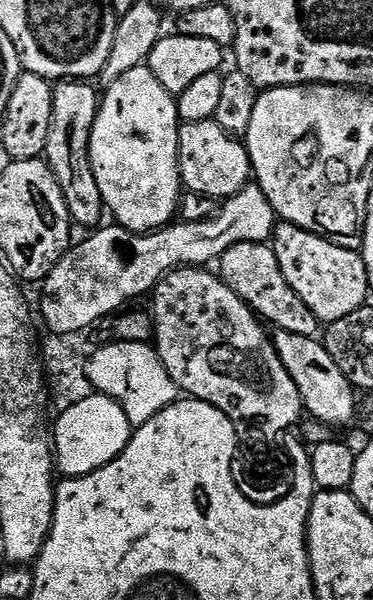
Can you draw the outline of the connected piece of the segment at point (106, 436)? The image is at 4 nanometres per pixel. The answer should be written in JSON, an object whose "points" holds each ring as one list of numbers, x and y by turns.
{"points":[[97,392,59,413,56,419,52,428,55,465,57,471,66,478,86,476,114,461,126,449,133,435,134,428,120,404]]}

